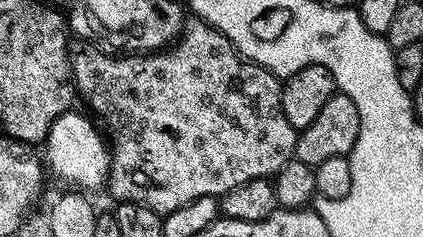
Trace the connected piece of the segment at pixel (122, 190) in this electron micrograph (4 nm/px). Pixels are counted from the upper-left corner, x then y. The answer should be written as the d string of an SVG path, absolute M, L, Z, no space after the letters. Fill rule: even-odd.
M190 16L184 22L183 36L180 40L160 51L140 55L114 55L101 47L81 48L85 49L79 50L78 53L76 50L71 57L73 83L80 100L82 97L89 104L87 106L88 112L100 122L107 134L109 147L107 193L114 197L114 202L139 203L143 207L151 207L151 211L164 215L171 211L179 211L179 207L187 207L187 203L200 197L220 198L221 194L239 187L239 183L247 183L251 179L259 179L260 177L272 179L277 176L283 163L294 160L297 152L298 130L293 129L291 123L287 123L287 115L283 115L283 107L281 106L282 82L268 69L264 69L254 61L246 61L218 29L211 27L200 17Z

